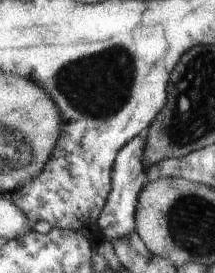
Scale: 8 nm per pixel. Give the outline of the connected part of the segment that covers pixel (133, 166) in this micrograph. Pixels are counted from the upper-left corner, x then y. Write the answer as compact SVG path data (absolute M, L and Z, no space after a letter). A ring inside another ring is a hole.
M136 135L132 140L129 140L121 152L118 153L113 172L113 192L110 193L109 201L106 203L99 218L100 230L103 232L103 236L110 240L127 237L129 232L137 230L136 209L138 199L143 188L150 181L145 162L143 161L147 142L148 136Z

